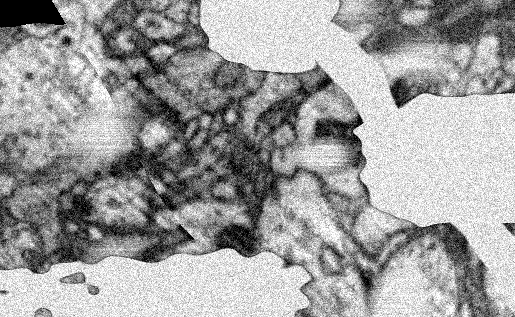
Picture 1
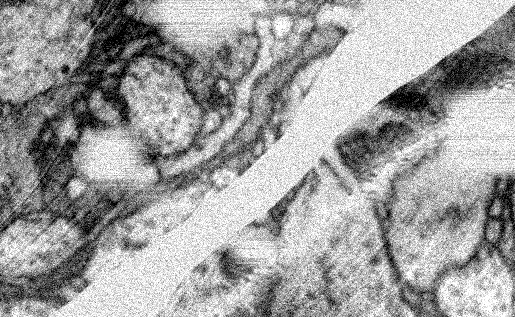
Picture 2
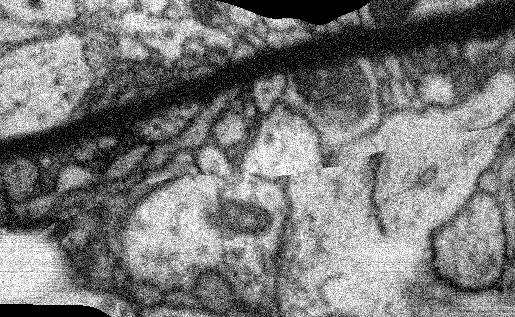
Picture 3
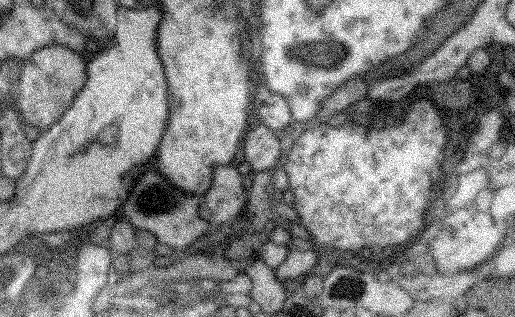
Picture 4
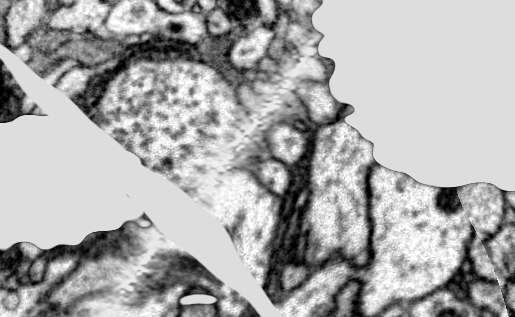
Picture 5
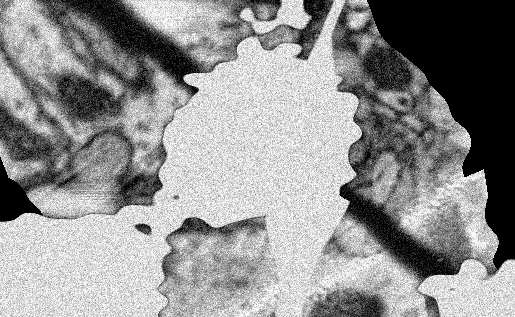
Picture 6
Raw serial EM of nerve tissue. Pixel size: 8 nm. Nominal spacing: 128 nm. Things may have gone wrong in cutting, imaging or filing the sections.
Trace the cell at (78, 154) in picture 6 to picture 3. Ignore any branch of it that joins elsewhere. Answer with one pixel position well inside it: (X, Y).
(214, 293)

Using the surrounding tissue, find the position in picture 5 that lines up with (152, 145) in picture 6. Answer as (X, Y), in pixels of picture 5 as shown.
(238, 232)

